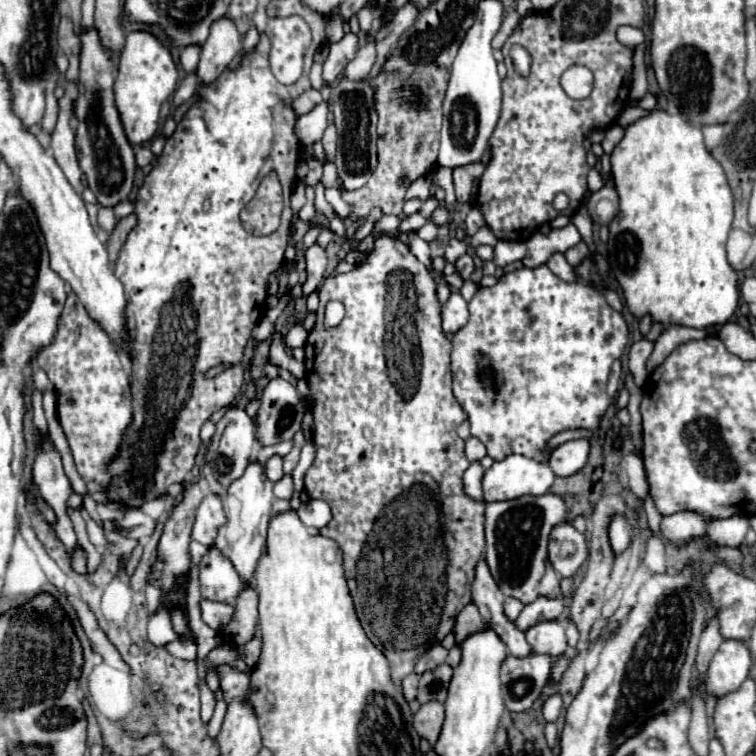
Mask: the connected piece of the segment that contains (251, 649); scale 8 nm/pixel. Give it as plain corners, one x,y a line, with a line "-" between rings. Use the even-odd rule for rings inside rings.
255,635
249,643
245,643
243,647
239,647
239,653
241,657
247,661
247,665
255,665
257,663
257,657
259,657
259,651
261,651
261,637

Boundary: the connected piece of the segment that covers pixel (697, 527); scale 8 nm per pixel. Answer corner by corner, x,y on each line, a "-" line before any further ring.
679,511
673,515
665,515
661,519
661,533
675,545
687,543
691,537
705,535
707,519
695,511

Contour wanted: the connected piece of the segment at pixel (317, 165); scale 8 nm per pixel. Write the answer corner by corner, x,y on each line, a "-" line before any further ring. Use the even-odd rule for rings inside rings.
311,157
311,159
307,161
307,167
309,167
309,173
307,173
307,177
305,177
303,181
315,185
315,183
321,179
321,175
323,175
323,163
321,163
317,157

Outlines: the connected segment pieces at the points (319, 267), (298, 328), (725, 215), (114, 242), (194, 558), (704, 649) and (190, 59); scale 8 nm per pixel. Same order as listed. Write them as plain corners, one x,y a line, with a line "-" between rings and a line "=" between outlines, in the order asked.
313,245
305,253
305,259
307,259
307,281
303,285
303,293
311,295
313,291
317,291
317,287
325,279
327,255
325,255
325,249
321,249
319,245
=
299,323
299,325
293,325
291,329
289,329
289,333
285,335
285,343
289,345
289,347
293,347
293,343
291,341
297,341
297,347
303,347
305,345
305,339
307,339
307,329
=
661,109
649,111
645,117
631,123
629,127
625,127
623,139
615,145
615,149
611,153
611,171
613,171
615,189
619,193
619,215
609,223
607,253
611,259
611,269
615,273
615,279
623,287
629,311
637,319
641,319
645,313
649,313
653,317
653,321
671,323
671,325
685,325
685,327
695,327
695,329
707,329
711,325
727,323
739,305
739,287
737,287
739,277
731,269
731,265
727,263
727,253
725,253
727,237
729,237
731,223
733,223
733,195
731,195
731,189
729,189
729,183
727,183
721,163
707,151
707,147
703,143
701,129
687,123
683,117
669,115
667,111
661,111
=
131,213
129,217
123,217
123,219
119,219
117,221
117,225
115,225
115,229
113,229
113,233
111,233
111,237
109,237
109,241
107,241
107,253
109,253
109,261
113,263
115,259
117,259
117,253
119,253
119,249
121,249
121,245
125,243
125,239
127,239
127,235
129,235
129,231
135,227
135,223
137,223
137,219
135,219
135,215
=
191,541
191,545
189,545
189,553
191,553
191,565
189,565
189,567
193,569
193,567
199,565
201,557
207,553
207,547
201,545
201,543
197,543
197,541
=
711,617
703,635
701,635
701,641
699,641
699,653
697,653
697,669
701,673
701,679
705,677
705,671
709,667
709,661
711,657
715,655
715,651
719,649
719,645
723,643
723,635
719,631
719,619
717,617
=
185,47
181,51
181,69
185,71
185,75
195,73
197,61
199,61
199,53
201,53
201,47

